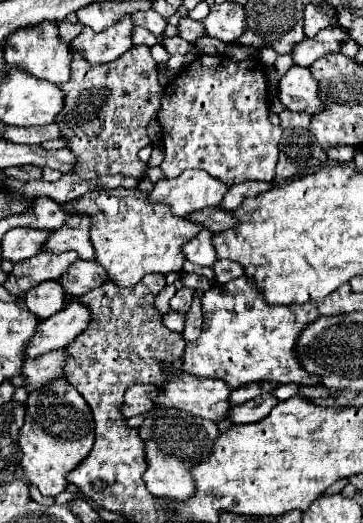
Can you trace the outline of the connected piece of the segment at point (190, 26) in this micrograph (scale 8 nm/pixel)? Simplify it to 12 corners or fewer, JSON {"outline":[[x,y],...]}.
{"outline":[[190,17],[180,21],[180,37],[196,41],[204,37],[204,25]]}

